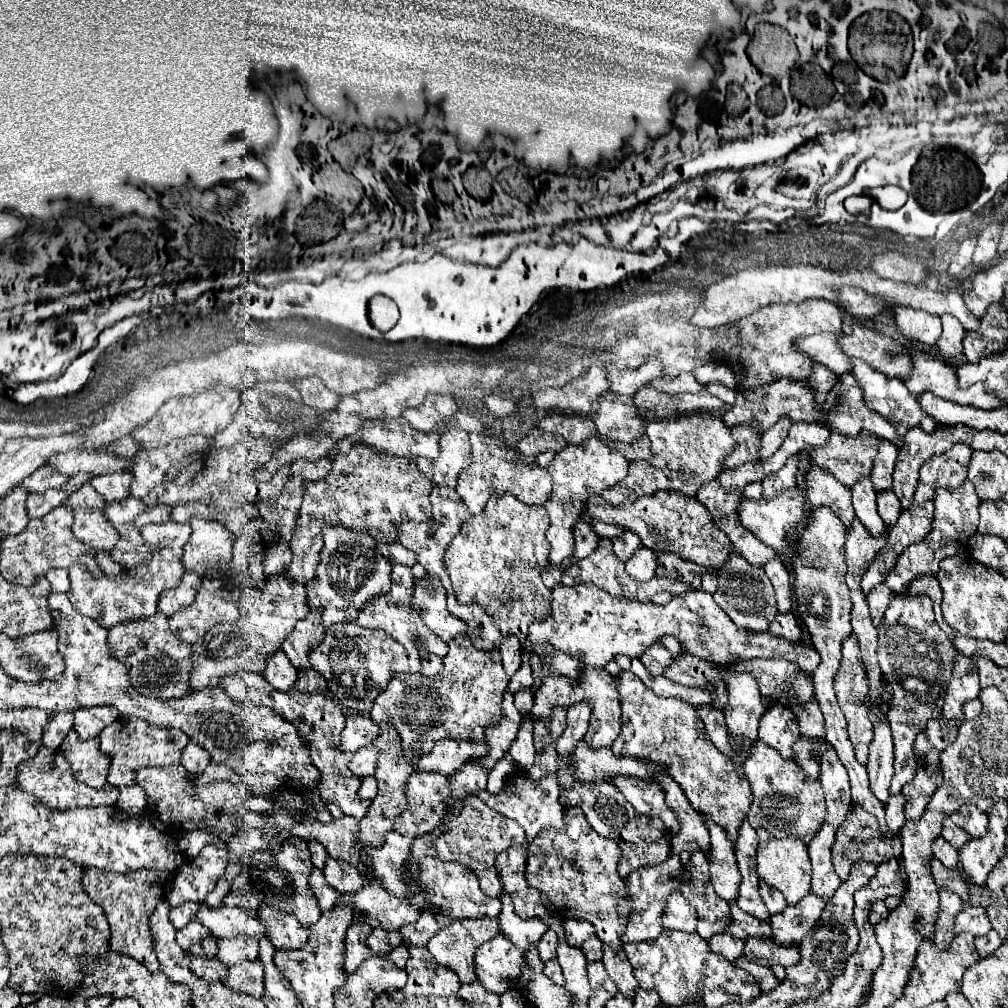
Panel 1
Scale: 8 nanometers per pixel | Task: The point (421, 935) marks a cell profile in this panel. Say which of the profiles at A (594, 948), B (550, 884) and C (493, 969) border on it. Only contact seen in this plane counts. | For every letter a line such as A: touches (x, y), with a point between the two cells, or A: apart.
A: apart
B: apart
C: apart

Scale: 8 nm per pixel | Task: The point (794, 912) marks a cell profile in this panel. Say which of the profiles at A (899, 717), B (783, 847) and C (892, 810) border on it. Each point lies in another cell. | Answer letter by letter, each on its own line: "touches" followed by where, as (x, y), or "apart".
A: apart
B: touches (798, 900)
C: apart

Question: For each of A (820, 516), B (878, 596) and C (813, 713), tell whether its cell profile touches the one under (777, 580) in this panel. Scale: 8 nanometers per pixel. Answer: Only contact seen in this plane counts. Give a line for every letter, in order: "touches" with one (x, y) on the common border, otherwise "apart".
A: touches (792, 597)
B: apart
C: apart

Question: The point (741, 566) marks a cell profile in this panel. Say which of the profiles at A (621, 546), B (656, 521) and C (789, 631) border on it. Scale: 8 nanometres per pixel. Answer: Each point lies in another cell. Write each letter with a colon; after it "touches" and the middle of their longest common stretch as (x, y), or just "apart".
A: apart
B: touches (726, 562)
C: touches (771, 620)

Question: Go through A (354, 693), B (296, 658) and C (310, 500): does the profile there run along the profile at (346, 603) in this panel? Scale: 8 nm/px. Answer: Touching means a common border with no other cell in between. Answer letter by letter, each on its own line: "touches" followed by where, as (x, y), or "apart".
A: touches (339, 623)
B: touches (320, 617)
C: touches (323, 542)

